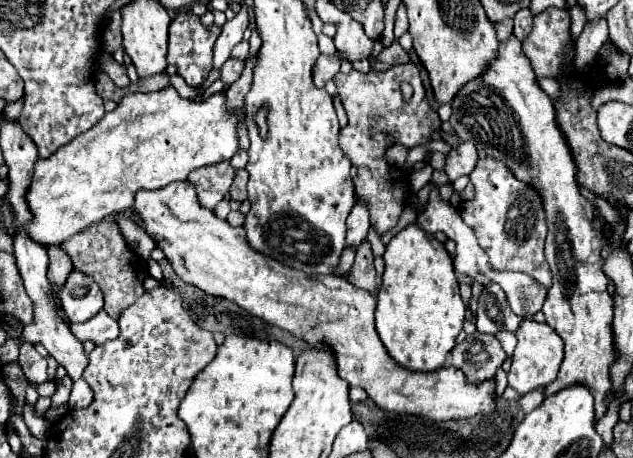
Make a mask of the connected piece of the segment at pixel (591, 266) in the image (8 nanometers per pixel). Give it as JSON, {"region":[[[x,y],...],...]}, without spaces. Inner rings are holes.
{"region":[[[512,34],[508,40],[500,42],[498,56],[496,60],[490,60],[488,68],[484,74],[478,78],[470,80],[468,84],[462,86],[462,90],[454,96],[452,100],[452,116],[450,124],[454,132],[460,136],[462,142],[472,142],[476,144],[480,154],[492,156],[500,160],[508,170],[514,174],[516,180],[528,184],[534,188],[544,204],[544,214],[546,214],[546,224],[548,224],[548,236],[546,236],[546,260],[552,270],[552,288],[548,290],[546,302],[544,302],[544,316],[546,324],[552,326],[558,336],[564,340],[564,362],[560,366],[558,378],[546,386],[546,396],[556,394],[558,390],[582,382],[588,384],[590,392],[594,394],[596,400],[596,416],[602,418],[606,408],[604,408],[604,396],[608,396],[608,388],[612,388],[612,382],[608,380],[608,364],[612,364],[612,316],[614,316],[614,296],[608,292],[608,284],[612,282],[602,266],[604,258],[600,250],[608,244],[604,238],[602,230],[594,228],[594,208],[592,204],[580,194],[578,188],[578,178],[576,178],[576,162],[572,156],[572,150],[568,146],[568,138],[558,126],[556,120],[556,108],[552,104],[552,98],[540,88],[536,74],[532,72],[530,62],[526,60],[522,52],[522,42]]]}

